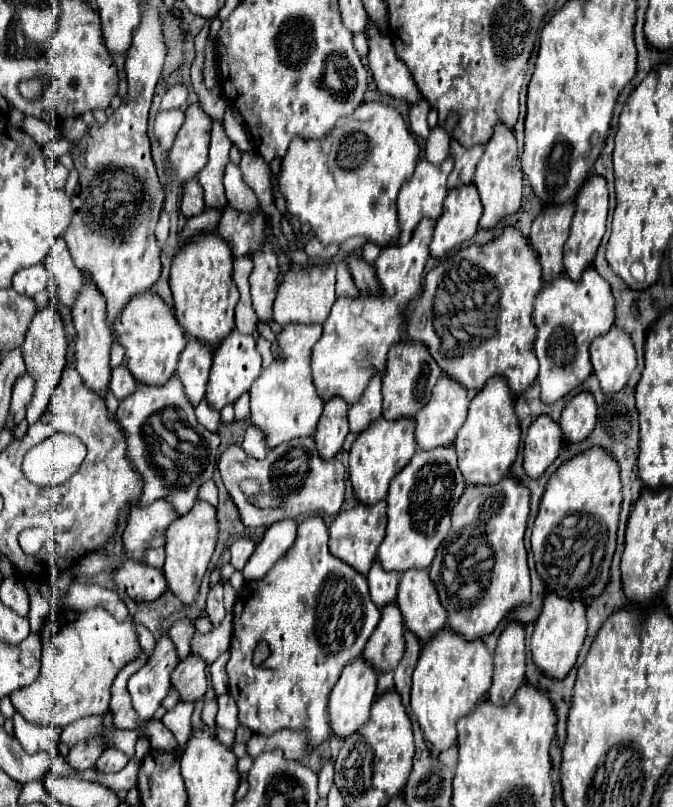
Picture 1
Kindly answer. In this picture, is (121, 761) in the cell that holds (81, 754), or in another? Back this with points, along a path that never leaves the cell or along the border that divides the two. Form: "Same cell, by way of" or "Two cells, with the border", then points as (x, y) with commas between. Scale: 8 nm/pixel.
Two cells, with the border (95, 769), (95, 764), (97, 763), (97, 760), (101, 757), (101, 754), (105, 752), (105, 748)

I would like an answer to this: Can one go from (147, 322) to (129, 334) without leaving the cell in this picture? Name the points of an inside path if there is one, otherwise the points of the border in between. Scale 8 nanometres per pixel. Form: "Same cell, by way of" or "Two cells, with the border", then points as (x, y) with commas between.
Same cell, by way of (140, 331)

